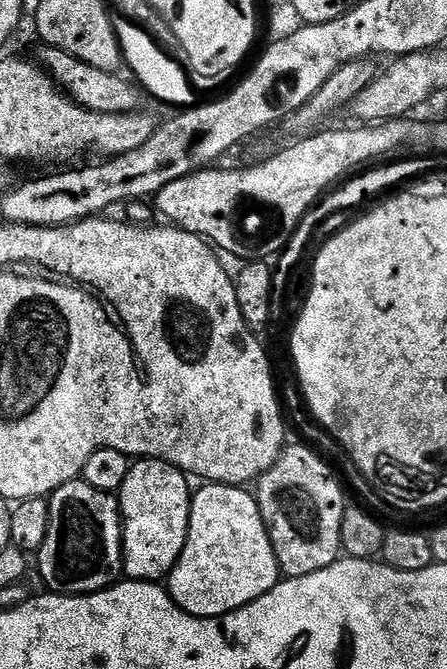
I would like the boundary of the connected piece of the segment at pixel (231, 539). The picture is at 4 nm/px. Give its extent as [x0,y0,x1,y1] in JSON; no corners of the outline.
[166,482,282,616]

